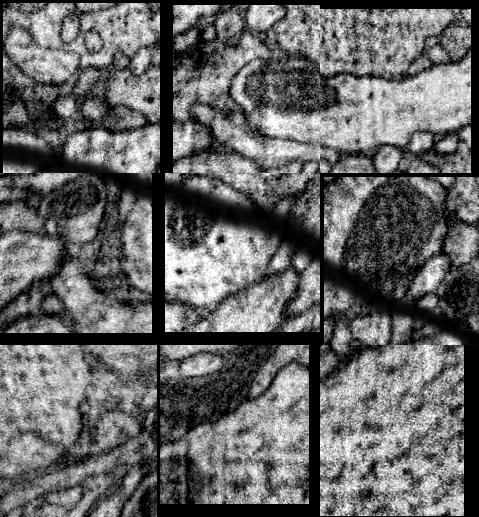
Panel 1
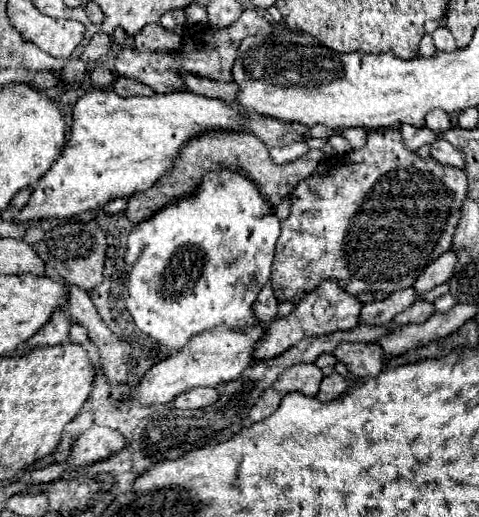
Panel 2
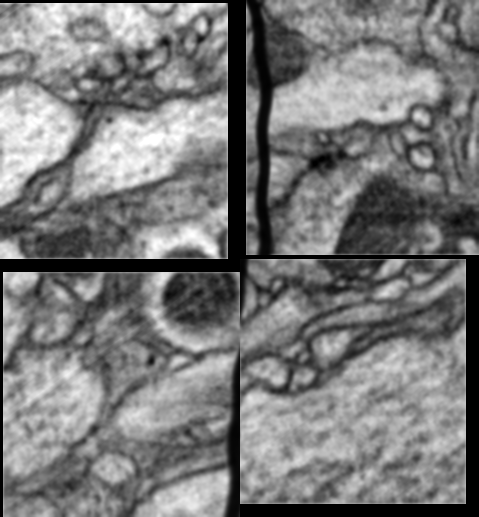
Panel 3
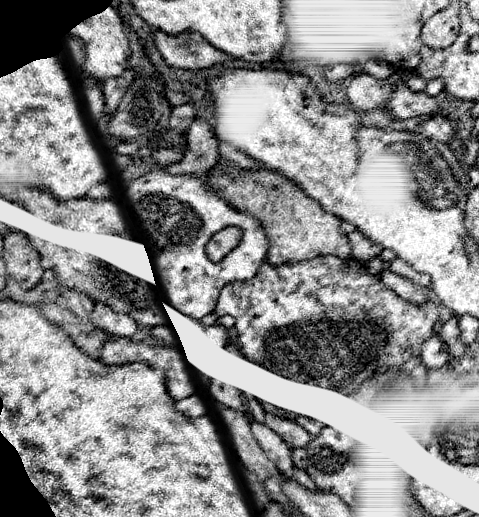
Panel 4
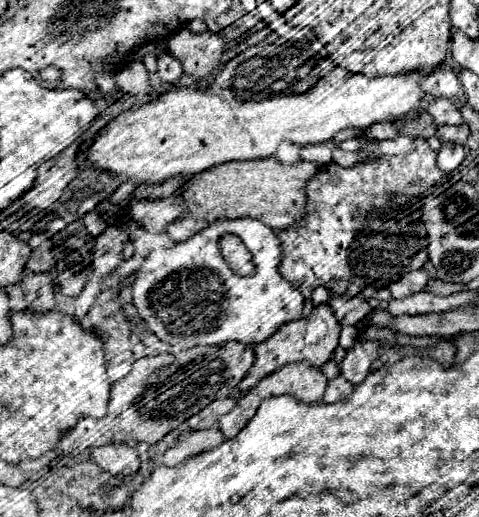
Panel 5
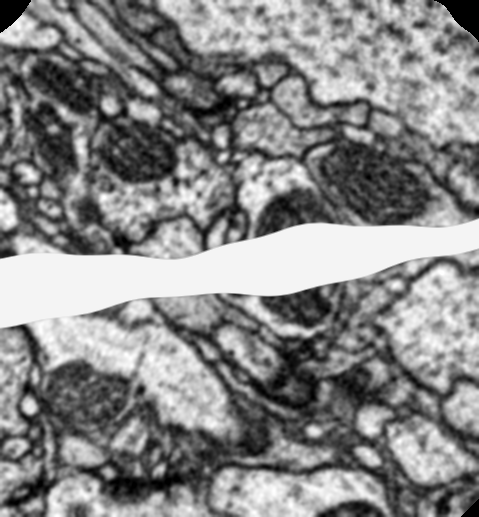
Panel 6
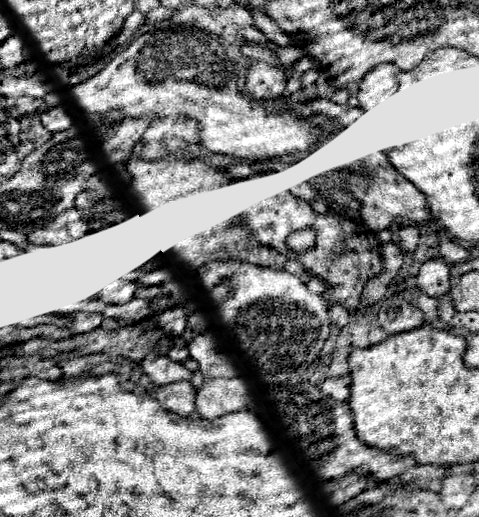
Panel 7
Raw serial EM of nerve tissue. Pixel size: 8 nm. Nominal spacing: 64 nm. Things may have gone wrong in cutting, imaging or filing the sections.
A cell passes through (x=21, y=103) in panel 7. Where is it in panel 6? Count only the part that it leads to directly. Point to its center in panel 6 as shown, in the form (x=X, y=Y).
(x=1, y=177)

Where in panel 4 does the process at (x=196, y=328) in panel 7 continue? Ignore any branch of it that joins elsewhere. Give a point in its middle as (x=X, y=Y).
(x=223, y=389)

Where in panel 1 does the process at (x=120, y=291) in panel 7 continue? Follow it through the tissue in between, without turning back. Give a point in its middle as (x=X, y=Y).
(x=428, y=279)

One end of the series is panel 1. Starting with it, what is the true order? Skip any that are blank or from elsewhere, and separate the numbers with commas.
1, 2, 3, 4, 5, 6, 7

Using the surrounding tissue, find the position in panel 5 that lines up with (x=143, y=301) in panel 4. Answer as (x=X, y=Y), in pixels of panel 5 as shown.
(x=211, y=381)

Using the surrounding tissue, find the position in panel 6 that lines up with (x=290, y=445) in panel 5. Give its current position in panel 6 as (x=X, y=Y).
(x=331, y=55)

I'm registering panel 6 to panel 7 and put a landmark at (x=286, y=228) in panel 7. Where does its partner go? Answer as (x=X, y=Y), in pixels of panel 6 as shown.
(x=237, y=340)

